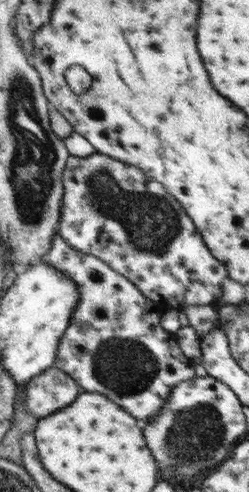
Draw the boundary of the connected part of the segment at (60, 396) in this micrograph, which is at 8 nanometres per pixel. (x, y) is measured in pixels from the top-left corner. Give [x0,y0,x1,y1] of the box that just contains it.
[23,366,81,418]

